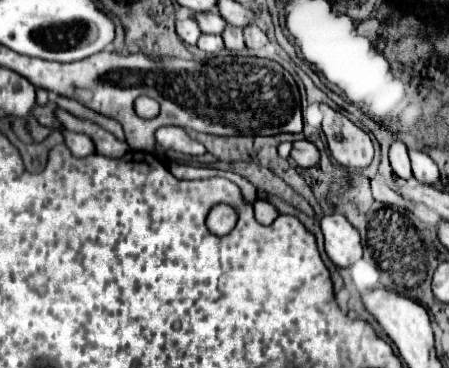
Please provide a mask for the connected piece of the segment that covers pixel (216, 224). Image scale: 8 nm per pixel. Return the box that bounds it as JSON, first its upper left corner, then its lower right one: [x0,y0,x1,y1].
[206,204,236,236]

